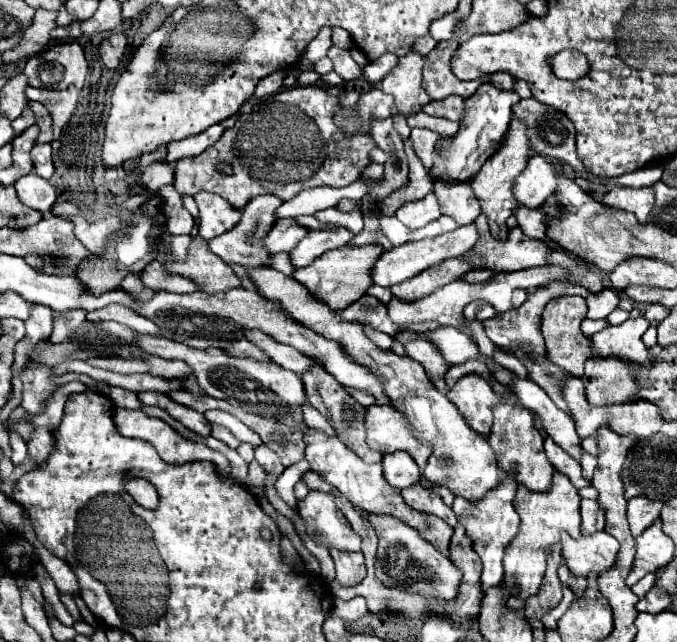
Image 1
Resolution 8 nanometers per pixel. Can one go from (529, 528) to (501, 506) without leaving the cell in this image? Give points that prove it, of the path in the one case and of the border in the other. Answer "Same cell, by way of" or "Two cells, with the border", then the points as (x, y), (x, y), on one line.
Two cells, with the border (503, 581), (504, 552), (510, 540), (513, 540), (514, 536), (518, 533), (520, 527), (520, 517), (513, 505), (519, 484)

